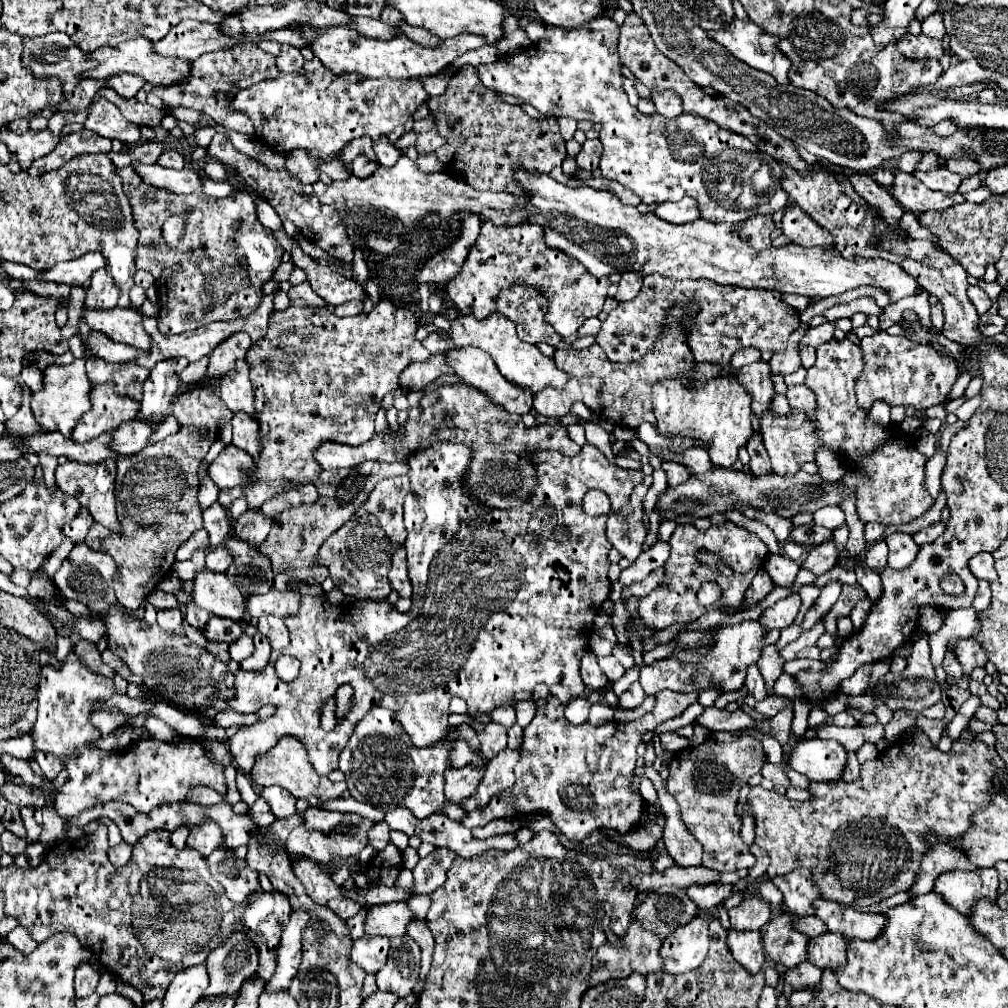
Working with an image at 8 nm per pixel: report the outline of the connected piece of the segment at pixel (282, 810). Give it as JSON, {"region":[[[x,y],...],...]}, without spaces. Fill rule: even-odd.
{"region":[[[278,785],[264,787],[262,789],[262,797],[272,807],[276,819],[286,819],[286,817],[290,817],[290,815],[296,813],[296,799],[284,787],[278,787]]]}

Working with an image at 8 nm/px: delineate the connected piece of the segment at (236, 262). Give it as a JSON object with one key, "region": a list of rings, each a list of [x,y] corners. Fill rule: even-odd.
{"region":[[[132,167],[116,169],[122,177],[122,185],[126,191],[126,197],[130,197],[130,205],[134,209],[134,225],[138,227],[138,247],[136,247],[136,269],[150,271],[156,289],[158,289],[158,305],[160,305],[160,319],[158,329],[164,335],[178,335],[186,333],[198,327],[204,327],[212,321],[230,321],[232,317],[246,317],[252,311],[252,305],[258,301],[258,295],[262,293],[262,285],[272,279],[274,267],[280,265],[280,257],[284,249],[280,243],[270,235],[266,227],[258,223],[256,211],[254,211],[254,195],[248,195],[250,191],[238,189],[228,197],[206,197],[202,193],[198,195],[176,195],[166,189],[148,187],[142,183],[142,179],[136,175]],[[182,215],[186,219],[184,235],[180,239],[178,247],[168,247],[162,237],[162,223],[172,217]]]}

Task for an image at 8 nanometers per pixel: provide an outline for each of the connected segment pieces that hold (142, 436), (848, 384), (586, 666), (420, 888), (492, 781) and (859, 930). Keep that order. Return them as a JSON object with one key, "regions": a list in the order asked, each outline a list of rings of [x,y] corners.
{"regions":[[[[140,419],[122,423],[116,431],[112,431],[112,435],[114,435],[112,449],[120,457],[134,455],[134,453],[142,451],[148,445],[148,439],[150,439],[152,431],[154,431],[154,427],[146,421],[140,421]]],[[[850,339],[828,341],[816,347],[816,353],[818,353],[818,359],[808,369],[808,375],[806,375],[806,387],[810,387],[816,395],[814,415],[806,415],[804,411],[790,411],[788,415],[776,415],[772,411],[764,411],[760,415],[760,435],[772,463],[772,471],[778,475],[794,475],[800,469],[800,463],[816,461],[818,449],[826,447],[836,455],[840,455],[842,459],[846,459],[848,463],[852,463],[852,467],[858,471],[860,483],[856,487],[856,511],[864,523],[874,521],[880,525],[902,525],[922,517],[934,503],[934,499],[924,487],[924,465],[928,457],[924,457],[918,449],[912,449],[908,435],[898,435],[894,427],[884,427],[874,423],[868,417],[868,411],[862,411],[862,407],[858,407],[854,399],[854,385],[864,367],[860,345],[852,343]]],[[[586,653],[586,655],[582,657],[580,675],[582,675],[586,687],[592,689],[592,691],[602,691],[604,685],[606,685],[606,675],[604,675],[602,669],[598,667],[594,653]]],[[[434,849],[428,857],[420,859],[414,867],[414,891],[416,893],[432,893],[446,881],[446,871],[450,869],[450,863],[456,859],[454,851],[446,849]]],[[[504,749],[494,759],[490,759],[486,777],[478,785],[478,791],[462,803],[464,811],[472,811],[476,807],[484,807],[496,793],[510,789],[514,785],[514,765],[518,763],[518,751],[516,749]]],[[[816,899],[814,909],[816,917],[828,925],[828,931],[846,935],[846,939],[878,939],[878,935],[882,935],[882,927],[886,927],[886,915],[858,913],[828,899]]]]}

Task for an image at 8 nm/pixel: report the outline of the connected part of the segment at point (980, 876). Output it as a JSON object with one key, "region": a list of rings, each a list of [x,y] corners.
{"region":[[[992,867],[976,871],[946,871],[936,879],[932,891],[956,911],[966,915],[980,899],[996,901],[996,889],[998,871]]]}

